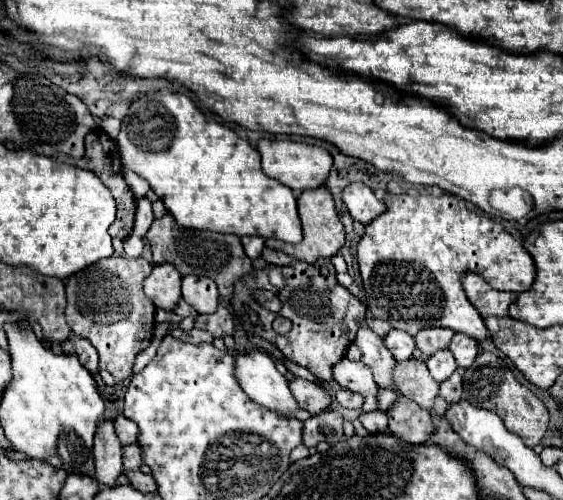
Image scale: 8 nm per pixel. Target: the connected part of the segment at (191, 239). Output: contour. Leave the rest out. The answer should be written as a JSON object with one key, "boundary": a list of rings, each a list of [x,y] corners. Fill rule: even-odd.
{"boundary":[[[166,213],[162,219],[156,219],[150,225],[146,239],[152,247],[156,265],[170,261],[182,275],[206,275],[206,277],[214,279],[222,299],[230,299],[232,297],[232,285],[252,269],[250,257],[242,249],[240,237],[180,227],[170,213]]]}

